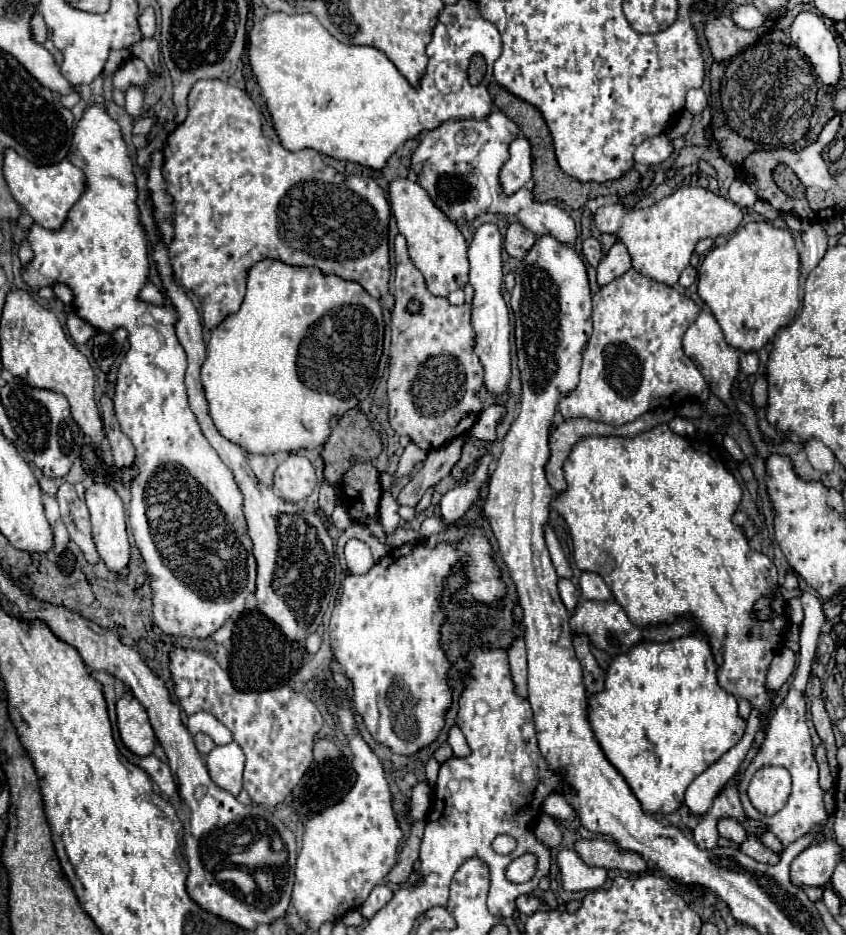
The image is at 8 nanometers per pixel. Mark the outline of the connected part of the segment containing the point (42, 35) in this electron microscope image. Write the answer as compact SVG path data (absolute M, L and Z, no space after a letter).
M35 13L33 19L31 19L31 23L33 23L33 35L35 35L37 43L45 43L45 39L47 39L47 25L45 25L43 15Z

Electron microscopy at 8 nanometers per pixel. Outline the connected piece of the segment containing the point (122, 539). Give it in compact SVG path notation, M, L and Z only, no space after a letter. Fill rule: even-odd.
M95 481L87 491L85 491L85 505L91 513L91 531L93 531L93 541L97 545L97 551L101 559L107 563L111 571L117 571L119 575L125 575L125 567L129 565L129 539L125 531L125 509L123 501L117 495L115 487L109 485L107 481Z

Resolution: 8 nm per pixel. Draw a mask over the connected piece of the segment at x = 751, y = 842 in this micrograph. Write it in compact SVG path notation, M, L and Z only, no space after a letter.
M749 835L749 839L747 839L745 843L741 843L739 847L741 847L741 851L743 851L745 855L753 857L755 861L771 863L771 865L775 865L775 863L779 861L779 855L777 855L777 853L773 853L773 851L769 851L769 849L765 849L765 847L761 845L759 837L755 837L755 835Z

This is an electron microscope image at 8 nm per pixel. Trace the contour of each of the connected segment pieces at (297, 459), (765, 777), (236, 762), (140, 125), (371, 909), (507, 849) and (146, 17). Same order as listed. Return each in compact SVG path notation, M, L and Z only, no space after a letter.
M289 455L273 475L273 489L287 501L301 501L315 489L315 469L303 455Z
M769 767L755 773L747 793L757 811L779 811L787 803L791 791L791 783L785 783L787 773L783 767Z
M237 743L215 747L207 759L207 769L211 779L231 795L237 795L243 789L243 765L245 755Z
M141 117L137 123L135 123L135 127L137 127L137 133L143 133L145 137L149 137L149 133L153 131L153 127L155 127L155 123L157 123L157 117Z
M377 885L377 887L369 893L369 897L365 899L365 903L359 907L361 915L363 915L365 919L371 919L381 907L385 907L385 905L389 903L391 897L393 897L393 891L391 891L387 885Z
M507 834L498 835L497 839L493 841L493 849L499 853L499 855L509 855L516 848L516 840Z
M153 9L143 11L137 17L137 23L139 23L139 31L141 31L143 37L153 37L153 33L155 33L155 13L153 13Z

